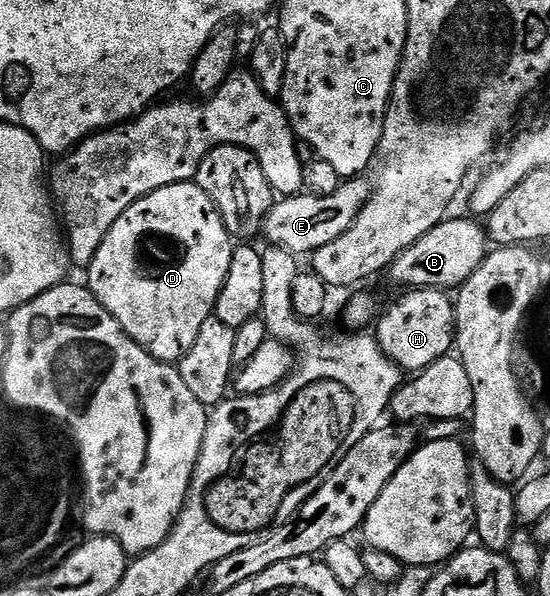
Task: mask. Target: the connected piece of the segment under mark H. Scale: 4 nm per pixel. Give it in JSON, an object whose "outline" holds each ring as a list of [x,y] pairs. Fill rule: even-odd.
{"outline":[[[418,287],[405,290],[403,294],[385,315],[383,312],[379,316],[374,334],[382,353],[397,363],[401,372],[419,373],[453,350],[456,304],[447,290],[438,287]]]}

